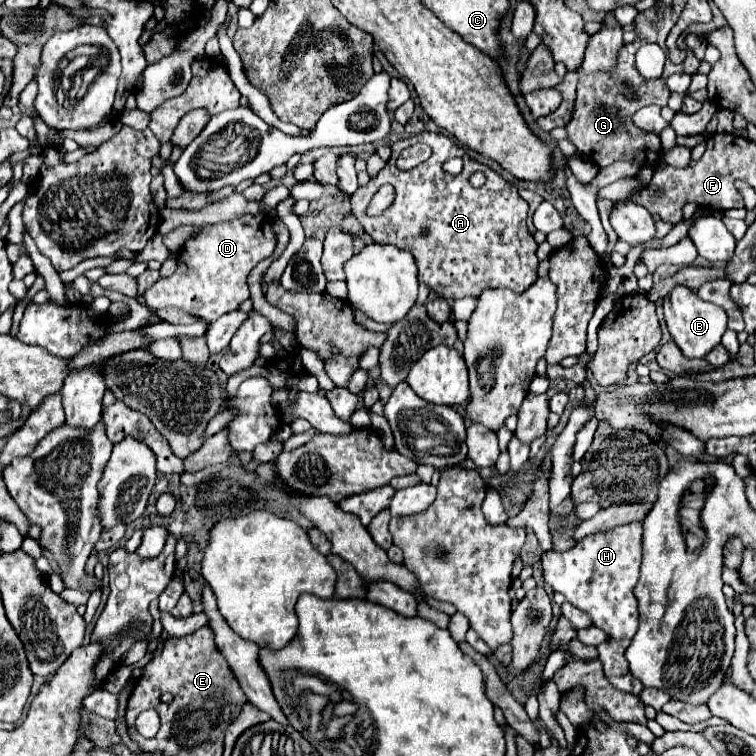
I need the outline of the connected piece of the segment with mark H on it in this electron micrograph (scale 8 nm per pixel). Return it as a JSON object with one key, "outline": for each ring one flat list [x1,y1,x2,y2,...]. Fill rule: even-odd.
{"outline":[[633,523,633,525,613,527,609,531,601,531,595,535,587,535,581,541,577,541,577,545,565,553,557,553,557,551,543,553,541,563,543,563,545,583,549,583,555,591,563,593,569,603,573,603,575,607,585,611,593,619,593,625,603,629,605,633,609,633,613,639,631,639,637,631,637,625,639,625,637,599,633,595,633,589,635,589,637,579,639,579,641,537,643,537,643,525]]}

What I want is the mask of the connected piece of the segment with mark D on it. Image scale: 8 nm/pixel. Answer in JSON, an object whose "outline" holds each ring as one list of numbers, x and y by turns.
{"outline":[[259,213,203,227,199,235,189,239,181,249,177,271,171,277,159,277,159,281,143,293,145,303,153,309,177,307,205,321,215,321,239,309,239,305,249,299,249,271,275,249,277,239,273,229,269,229,269,221,267,215]]}

